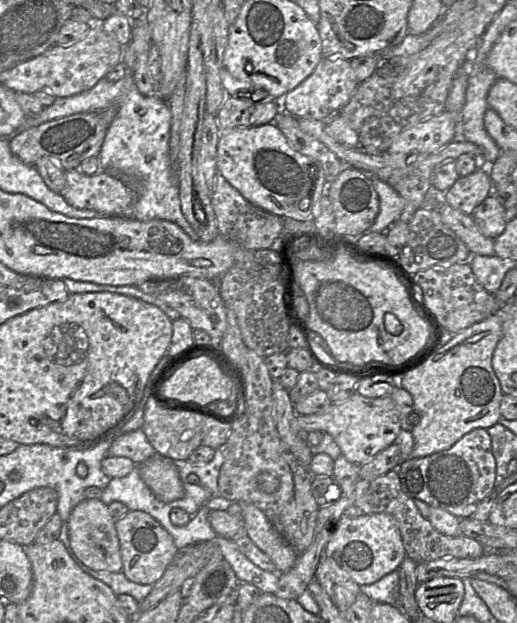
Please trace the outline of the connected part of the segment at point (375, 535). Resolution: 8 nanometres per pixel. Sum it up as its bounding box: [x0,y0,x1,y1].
[324,513,406,586]

